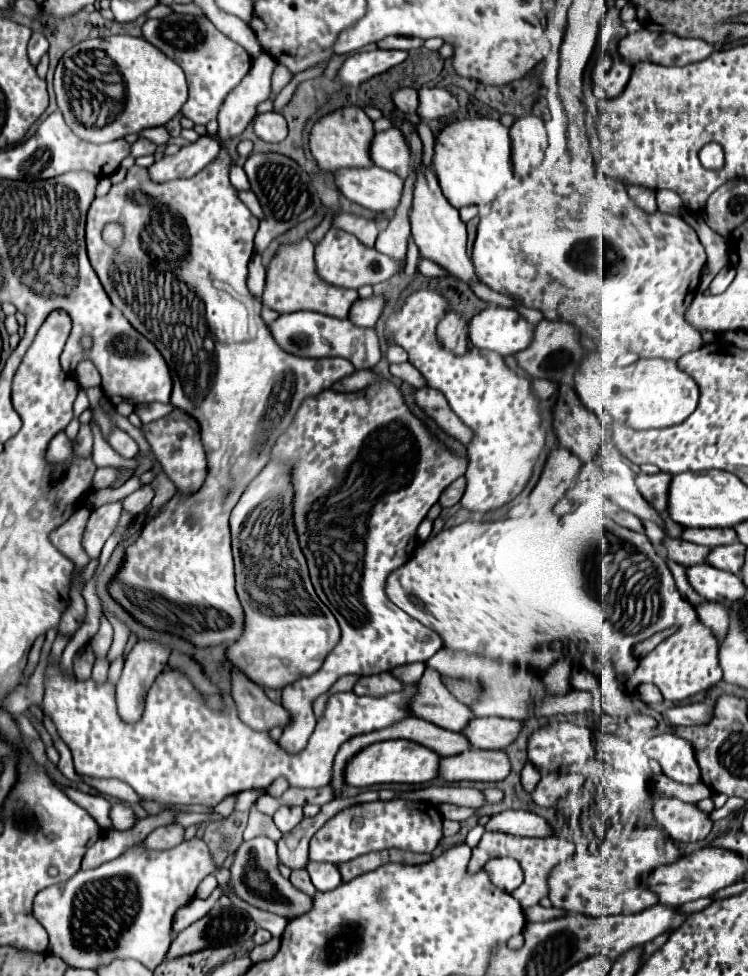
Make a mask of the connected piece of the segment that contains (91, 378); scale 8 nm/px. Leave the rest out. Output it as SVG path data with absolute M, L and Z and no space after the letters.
M80 362L74 370L80 388L90 388L101 384L101 376L92 362Z

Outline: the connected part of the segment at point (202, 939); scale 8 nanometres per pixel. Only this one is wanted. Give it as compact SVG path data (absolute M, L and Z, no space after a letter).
M214 906L204 918L190 924L186 930L178 932L168 950L168 958L180 954L192 954L210 946L226 946L252 938L256 932L256 922L248 912L240 908Z

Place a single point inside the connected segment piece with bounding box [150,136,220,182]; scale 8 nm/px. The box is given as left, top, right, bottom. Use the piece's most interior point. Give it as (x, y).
(191, 159)

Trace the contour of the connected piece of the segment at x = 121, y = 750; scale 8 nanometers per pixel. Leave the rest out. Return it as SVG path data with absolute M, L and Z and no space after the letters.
M48 664L46 668L46 692L44 692L44 712L54 720L60 738L72 750L74 768L78 774L96 776L96 778L118 778L134 788L134 792L142 798L142 806L148 814L158 814L166 810L166 806L188 806L188 804L202 804L202 806L216 806L224 796L238 794L244 790L264 790L268 788L278 776L284 776L290 786L306 786L306 788L320 788L330 782L332 776L332 762L342 742L352 736L380 730L392 726L394 722L408 716L406 708L410 698L416 694L416 684L404 686L402 692L386 694L382 698L372 696L356 696L354 692L340 692L330 696L324 716L318 720L314 734L310 736L308 746L300 754L284 754L284 750L274 742L268 732L256 732L248 728L236 714L236 706L232 698L224 698L226 710L222 714L212 712L202 696L194 690L190 680L176 670L162 672L156 682L152 684L146 696L146 708L142 718L136 724L120 722L116 712L116 694L110 682L96 686L94 680L80 682L78 678L64 678L60 666L54 668Z

